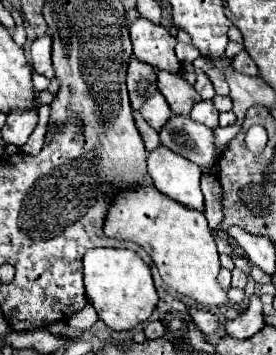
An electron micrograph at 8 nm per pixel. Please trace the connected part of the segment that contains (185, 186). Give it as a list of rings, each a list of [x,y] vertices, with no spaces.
[[[158,146],[148,154],[148,174],[164,196],[186,208],[204,210],[204,196],[200,192],[202,172],[194,162]]]

